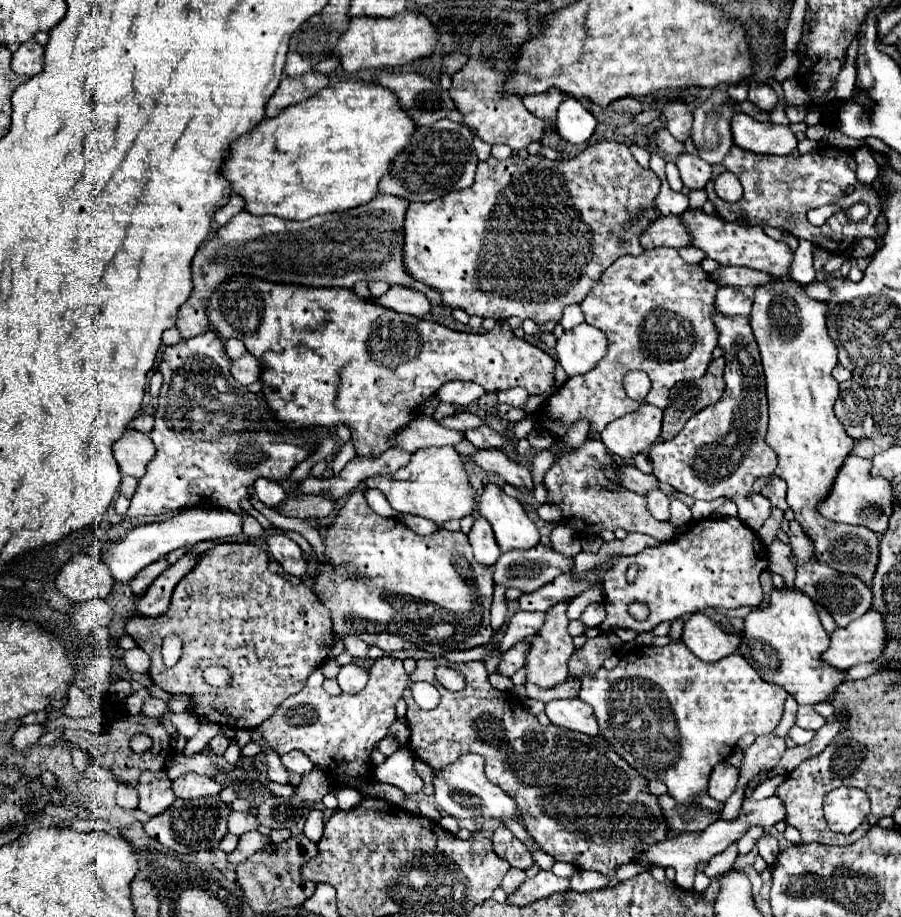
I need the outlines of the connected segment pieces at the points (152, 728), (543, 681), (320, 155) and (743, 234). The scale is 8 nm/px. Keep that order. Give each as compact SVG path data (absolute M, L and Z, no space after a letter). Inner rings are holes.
M142 714L136 716L118 716L112 720L112 726L108 728L108 732L102 732L100 736L94 736L90 732L80 732L80 730L66 730L64 732L64 740L82 746L84 750L88 750L92 756L104 756L106 758L106 768L110 772L114 772L114 776L130 786L138 784L138 778L142 774L142 770L162 770L168 756L170 756L170 736L166 734L166 730L162 728L160 722L154 722L152 718L146 718ZM136 732L146 732L152 738L152 746L148 752L144 754L136 754L130 750L128 742L132 738L132 734Z
M560 602L552 606L546 612L545 622L540 632L532 638L532 648L528 654L528 664L526 664L526 680L540 686L540 688L554 688L568 680L568 660L574 652L572 636L568 634L568 616L566 616L568 602Z
M354 80L338 82L334 86L328 86L328 88L320 90L316 96L310 96L308 100L304 100L300 104L288 106L276 118L264 118L262 124L258 124L256 128L246 132L246 136L240 136L234 144L230 144L230 152L228 152L226 162L222 166L222 176L232 184L234 194L244 198L244 210L254 214L254 216L272 214L272 216L280 216L284 220L308 220L312 216L322 216L322 214L328 214L328 212L342 212L342 210L348 210L348 208L356 208L356 206L368 204L378 194L380 178L392 168L392 158L408 144L408 140L414 134L414 130L416 130L414 122L398 106L398 100L396 100L396 96L390 90L386 90L382 86L376 86L376 84L366 84L362 80L358 80L358 82L354 82Z
M702 208L684 210L680 220L690 234L692 246L700 248L706 254L706 258L710 258L722 266L746 266L752 270L762 270L776 278L788 276L788 266L790 266L794 254L790 252L790 248L786 244L776 242L770 236L766 236L760 226L732 224L732 222L722 220L720 216L702 212Z

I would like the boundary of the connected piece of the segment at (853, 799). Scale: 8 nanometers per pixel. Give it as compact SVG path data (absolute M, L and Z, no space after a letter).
M838 788L824 798L824 814L832 830L852 832L868 816L870 800L858 788Z

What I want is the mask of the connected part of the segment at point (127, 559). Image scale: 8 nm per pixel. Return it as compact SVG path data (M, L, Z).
M188 508L188 510L182 510L180 514L176 514L168 520L132 528L122 540L118 540L116 544L112 544L108 548L106 564L108 564L114 580L130 582L142 568L164 558L168 552L172 552L180 546L192 548L198 542L222 540L222 538L238 536L240 532L242 532L242 521L239 514L224 510L224 508Z

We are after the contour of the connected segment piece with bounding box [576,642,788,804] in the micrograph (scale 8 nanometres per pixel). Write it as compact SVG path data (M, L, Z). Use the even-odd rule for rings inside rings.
M670 642L664 648L640 646L620 658L614 670L598 668L594 674L576 678L582 682L578 698L594 708L600 734L632 768L646 776L646 780L664 782L668 786L668 794L680 804L694 804L694 796L706 792L712 768L730 758L736 750L736 742L744 734L770 734L780 722L784 702L788 698L784 688L764 682L740 654L708 664L696 660L684 642Z

